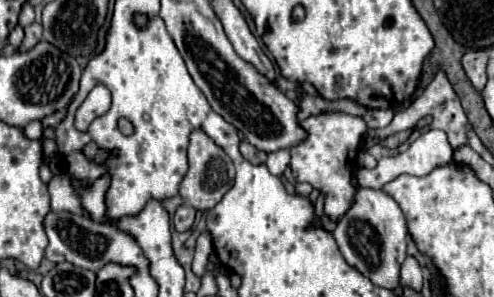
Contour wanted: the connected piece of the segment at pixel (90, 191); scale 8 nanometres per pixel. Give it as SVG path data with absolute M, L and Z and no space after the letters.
M102 176L100 180L96 180L92 186L88 186L82 192L82 204L90 212L92 220L96 220L96 222L106 222L106 216L104 216L106 214L104 194L108 190L108 184L110 184L110 178Z

